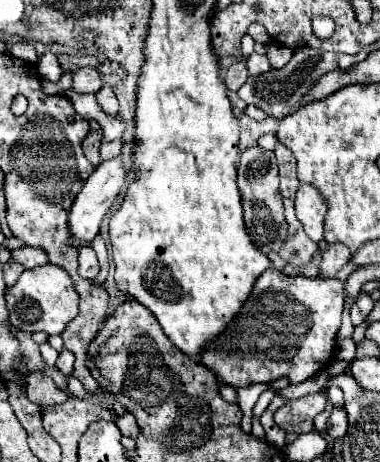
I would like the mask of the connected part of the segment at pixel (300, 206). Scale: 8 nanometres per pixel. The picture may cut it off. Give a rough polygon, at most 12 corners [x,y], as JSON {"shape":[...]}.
{"shape":[[303,182],[295,212],[313,242],[323,240],[327,202]]}

